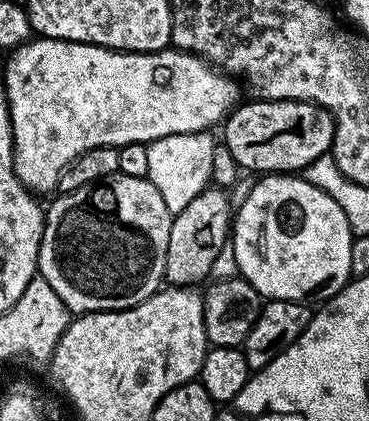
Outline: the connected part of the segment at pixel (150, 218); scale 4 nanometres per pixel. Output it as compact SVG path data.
M110 174L100 182L77 188L77 192L59 194L51 200L51 207L46 207L43 220L37 274L49 280L49 288L61 296L72 315L128 310L160 289L164 281L165 252L169 252L169 228L173 215L165 206L161 192L147 177Z

